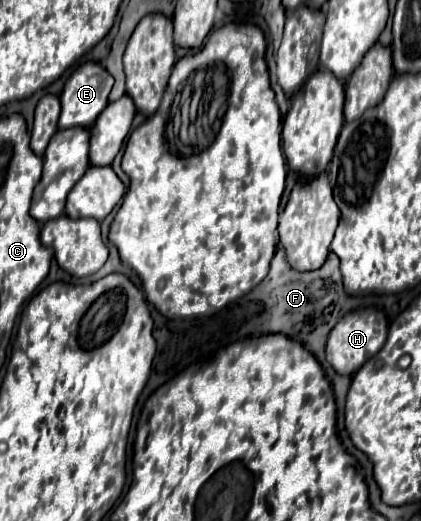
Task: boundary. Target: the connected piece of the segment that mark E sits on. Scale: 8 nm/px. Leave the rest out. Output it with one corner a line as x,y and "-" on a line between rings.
100,63
80,65
64,85
60,95
62,113
58,127
84,127
90,129
102,109
108,105
108,93
114,85
114,77

